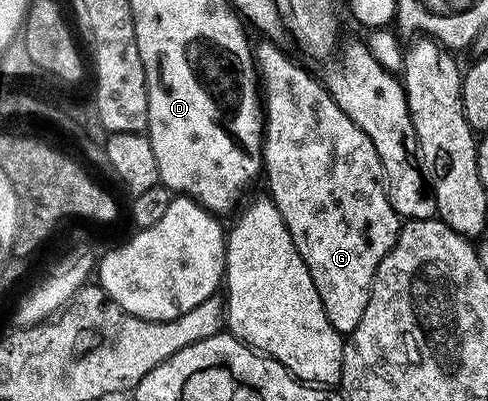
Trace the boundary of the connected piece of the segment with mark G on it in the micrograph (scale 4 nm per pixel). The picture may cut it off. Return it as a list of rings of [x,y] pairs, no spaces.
[[[262,38],[253,45],[254,62],[258,70],[260,91],[264,97],[264,131],[262,134],[262,166],[264,169],[264,181],[270,187],[269,195],[276,207],[280,210],[280,218],[284,218],[284,226],[288,226],[288,234],[292,234],[292,242],[296,242],[296,250],[300,250],[300,258],[304,258],[304,266],[308,266],[308,274],[312,274],[312,282],[316,282],[316,294],[320,294],[320,302],[324,302],[324,314],[328,314],[328,322],[337,332],[349,334],[360,326],[360,318],[364,318],[364,306],[368,306],[368,298],[372,290],[372,282],[384,254],[392,250],[392,246],[398,237],[400,217],[396,210],[392,210],[392,202],[388,202],[386,193],[386,181],[382,175],[382,163],[380,154],[376,154],[376,146],[372,146],[372,138],[336,106],[336,102],[330,97],[330,91],[321,79],[318,80],[306,68],[301,68],[294,60],[289,60],[282,53],[282,44],[269,38]]]

